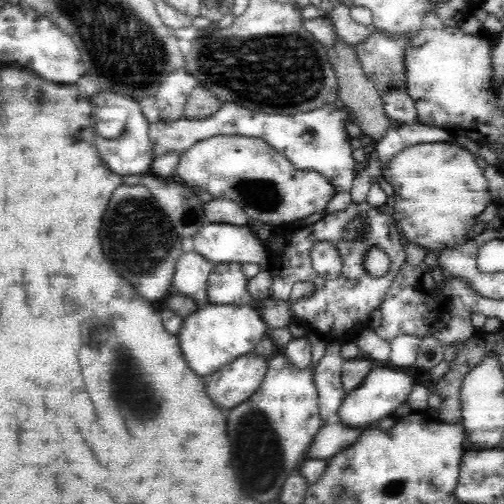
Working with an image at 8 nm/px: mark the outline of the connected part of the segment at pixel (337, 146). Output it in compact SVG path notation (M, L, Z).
M326 103L310 112L297 112L292 116L284 114L262 114L250 112L238 104L222 104L222 108L214 114L200 120L188 120L186 117L175 121L154 121L149 124L149 140L153 146L154 158L166 152L186 152L196 143L212 138L212 136L244 136L266 141L275 151L285 153L298 169L309 169L321 172L333 184L334 195L351 189L356 176L352 157L355 146L346 130L348 111L339 104Z

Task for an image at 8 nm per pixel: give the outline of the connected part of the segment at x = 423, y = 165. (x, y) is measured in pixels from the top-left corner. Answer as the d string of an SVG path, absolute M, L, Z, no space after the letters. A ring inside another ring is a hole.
M424 142L408 146L400 150L388 166L382 164L382 176L394 188L392 217L401 236L404 241L425 248L426 253L472 240L467 232L476 224L475 218L490 202L495 202L475 156L457 142Z

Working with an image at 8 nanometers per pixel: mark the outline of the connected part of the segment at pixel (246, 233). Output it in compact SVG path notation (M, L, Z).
M208 223L191 238L193 250L213 264L257 264L261 271L267 271L269 267L266 246L260 243L248 224Z

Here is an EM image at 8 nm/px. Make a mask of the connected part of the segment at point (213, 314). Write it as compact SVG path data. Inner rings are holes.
M208 304L190 313L183 319L182 326L176 334L181 344L182 356L192 368L194 374L203 376L218 372L226 364L236 360L238 356L252 353L254 347L266 334L266 323L254 308L249 306Z

